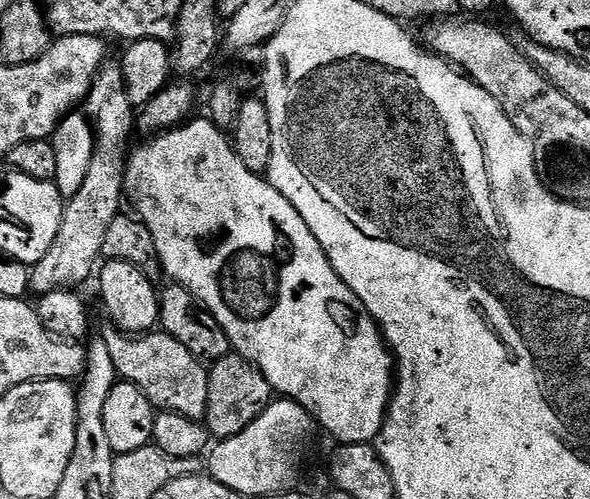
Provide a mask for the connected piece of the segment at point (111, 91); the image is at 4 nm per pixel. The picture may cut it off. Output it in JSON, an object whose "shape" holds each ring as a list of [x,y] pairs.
{"shape":[[[105,64],[96,73],[92,82],[92,90],[86,99],[86,117],[91,133],[96,135],[93,143],[93,160],[87,169],[86,177],[82,180],[82,186],[75,196],[67,201],[64,208],[62,224],[59,225],[58,235],[50,246],[50,251],[42,260],[36,262],[30,272],[30,288],[35,295],[49,294],[52,291],[77,289],[92,274],[94,274],[97,262],[100,258],[103,237],[110,228],[110,223],[121,213],[120,206],[124,204],[124,167],[128,164],[130,145],[128,141],[132,138],[132,129],[138,126],[138,114],[132,105],[132,99],[128,97],[128,85],[124,82],[124,71],[119,65]]]}

